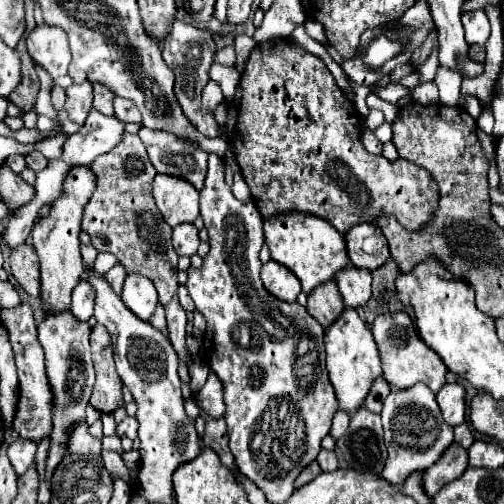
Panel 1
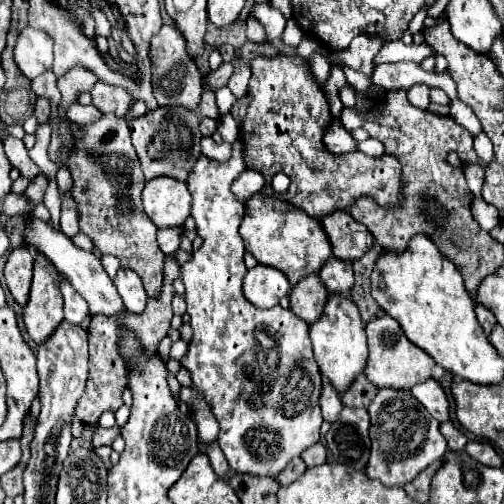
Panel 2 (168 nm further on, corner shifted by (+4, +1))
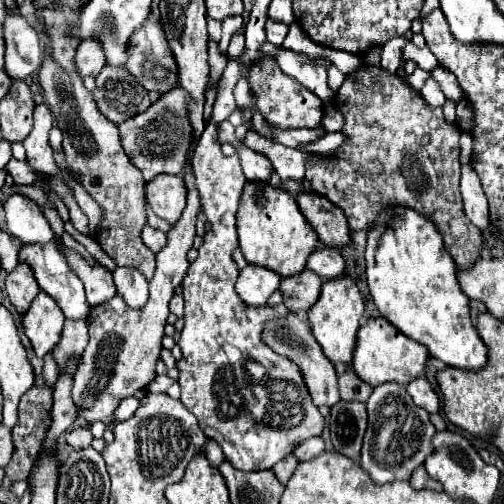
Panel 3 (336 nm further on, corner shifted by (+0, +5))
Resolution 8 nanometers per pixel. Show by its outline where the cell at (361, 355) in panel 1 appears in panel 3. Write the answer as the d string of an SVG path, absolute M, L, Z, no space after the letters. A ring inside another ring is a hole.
M343 274L339 278L323 282L319 300L309 308L307 318L311 324L313 336L317 338L325 356L333 364L337 364L337 362L349 364L351 362L351 354L355 350L355 338L357 338L361 316L363 316L363 296L361 296L355 280L349 274Z

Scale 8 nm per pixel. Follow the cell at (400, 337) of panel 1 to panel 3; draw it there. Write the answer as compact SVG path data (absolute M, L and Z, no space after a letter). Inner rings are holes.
M369 318L357 332L357 344L353 350L351 366L355 374L371 386L379 386L385 382L397 382L405 386L419 374L423 374L427 358L429 354L423 344L399 334L399 330L395 330L395 326L391 326L385 318Z

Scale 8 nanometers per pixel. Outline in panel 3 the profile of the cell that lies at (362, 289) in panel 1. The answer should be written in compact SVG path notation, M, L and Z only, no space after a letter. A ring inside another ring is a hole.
M317 246L307 258L307 268L321 276L321 280L331 280L345 274L345 262L337 248Z

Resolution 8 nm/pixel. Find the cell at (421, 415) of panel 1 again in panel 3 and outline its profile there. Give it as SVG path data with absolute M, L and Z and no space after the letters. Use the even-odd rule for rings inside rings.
M387 382L373 388L373 394L367 400L369 412L369 426L363 436L361 448L361 466L367 470L375 484L389 484L393 480L409 480L413 470L425 462L431 454L431 438L435 434L433 424L429 422L429 414L419 410L411 402L405 386Z

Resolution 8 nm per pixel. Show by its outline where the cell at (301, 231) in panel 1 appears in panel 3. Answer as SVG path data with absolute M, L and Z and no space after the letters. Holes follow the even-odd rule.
M247 182L237 210L237 238L247 264L263 266L279 276L299 274L309 258L309 252L319 246L315 230L301 216L295 198L269 182Z

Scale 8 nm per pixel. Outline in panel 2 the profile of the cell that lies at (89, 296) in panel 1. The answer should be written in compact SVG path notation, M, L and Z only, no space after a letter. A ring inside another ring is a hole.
M61 280L59 288L65 298L65 320L69 320L71 324L81 324L83 318L89 314L87 302L81 298L81 294L77 294L77 290L71 286L71 282Z

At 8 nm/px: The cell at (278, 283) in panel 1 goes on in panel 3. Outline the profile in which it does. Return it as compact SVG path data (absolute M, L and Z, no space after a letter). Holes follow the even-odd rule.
M245 266L239 272L235 290L247 306L263 306L267 298L279 288L281 276L273 270L261 268L261 266Z

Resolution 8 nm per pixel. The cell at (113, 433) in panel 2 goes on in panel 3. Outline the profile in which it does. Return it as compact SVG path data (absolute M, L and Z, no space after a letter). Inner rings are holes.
M85 426L85 428L73 428L65 436L65 442L69 446L73 446L73 448L87 448L91 444L91 440L93 440L93 434L91 434L89 426Z

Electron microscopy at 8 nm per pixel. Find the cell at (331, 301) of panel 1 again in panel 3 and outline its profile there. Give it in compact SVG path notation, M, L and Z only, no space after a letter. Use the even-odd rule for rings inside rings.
M303 270L301 274L283 278L279 286L283 294L283 304L291 312L297 312L303 316L313 306L313 302L317 302L321 284L323 284L321 278L311 270Z

